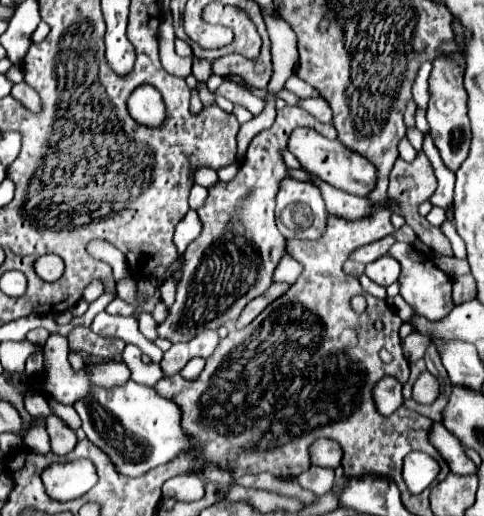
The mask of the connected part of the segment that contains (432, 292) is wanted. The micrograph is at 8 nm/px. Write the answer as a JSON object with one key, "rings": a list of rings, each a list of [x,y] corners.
{"rings":[[[395,243],[391,249],[389,249],[389,255],[395,257],[399,263],[401,263],[401,277],[399,277],[399,283],[401,283],[401,295],[403,299],[413,307],[413,311],[417,315],[423,315],[427,317],[429,321],[441,321],[443,317],[447,317],[451,313],[451,309],[455,307],[453,303],[453,297],[451,297],[451,283],[453,279],[441,271],[431,257],[425,257],[421,253],[417,253],[413,249],[413,245],[409,243]]]}

